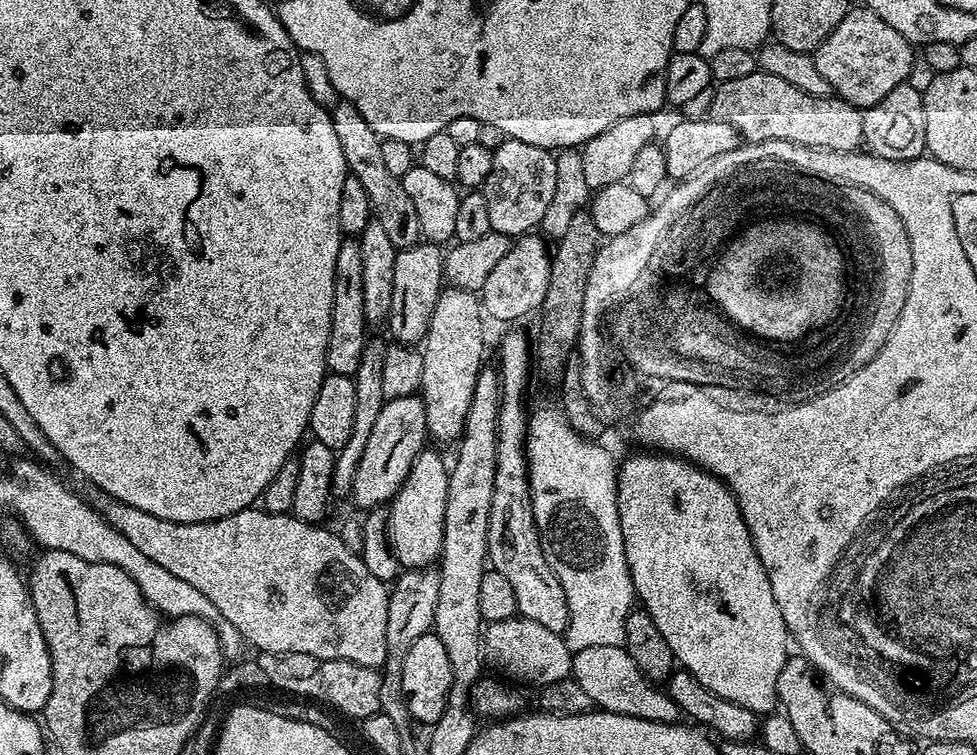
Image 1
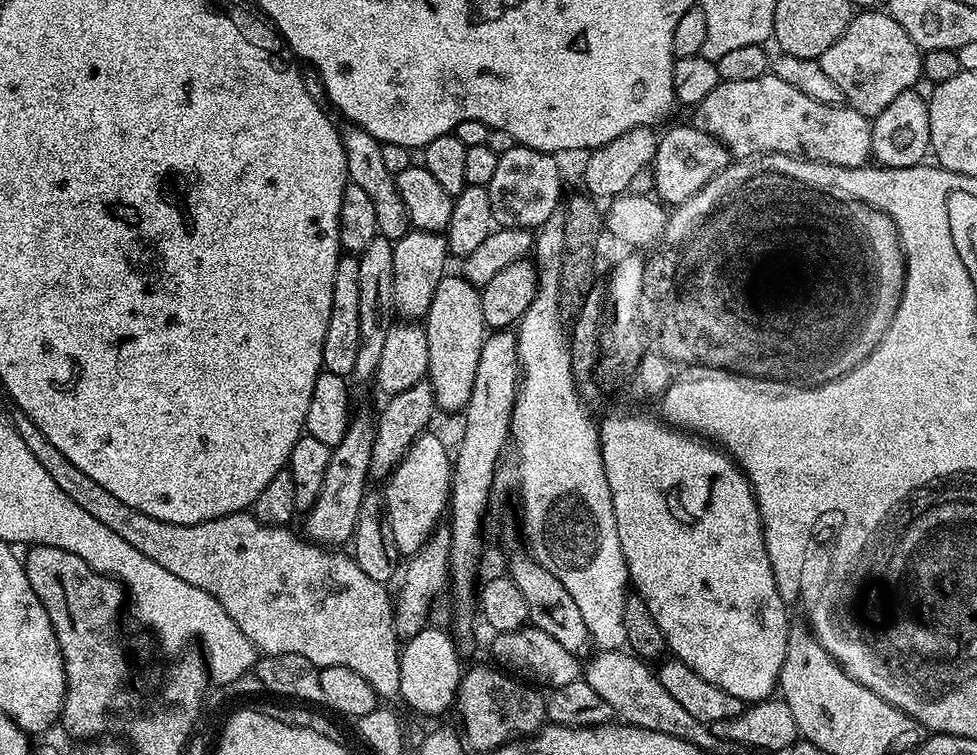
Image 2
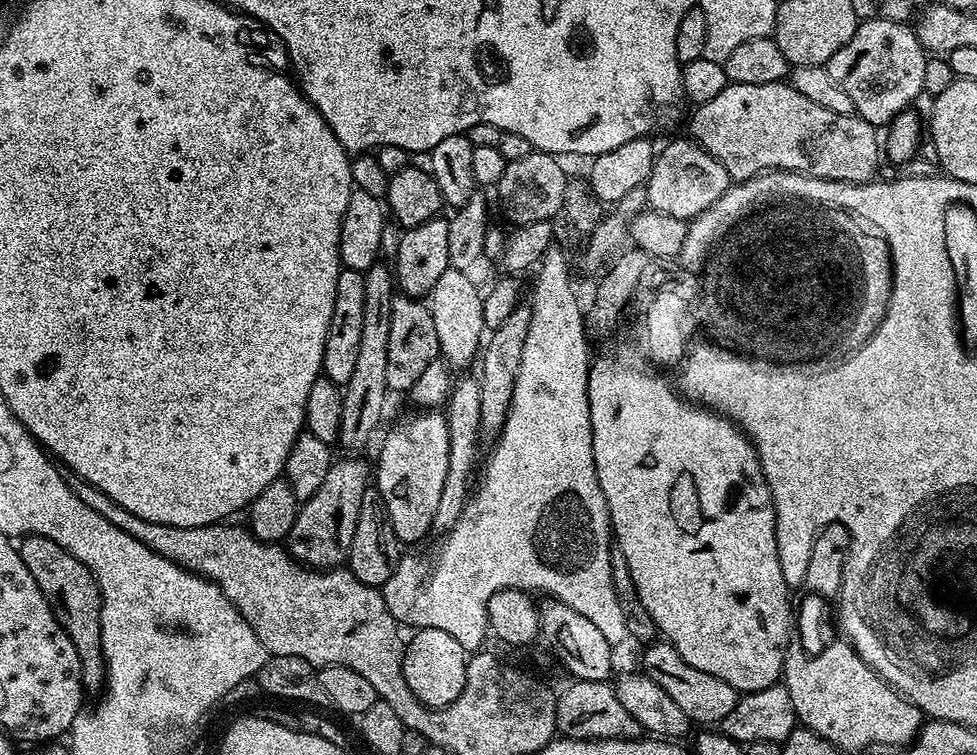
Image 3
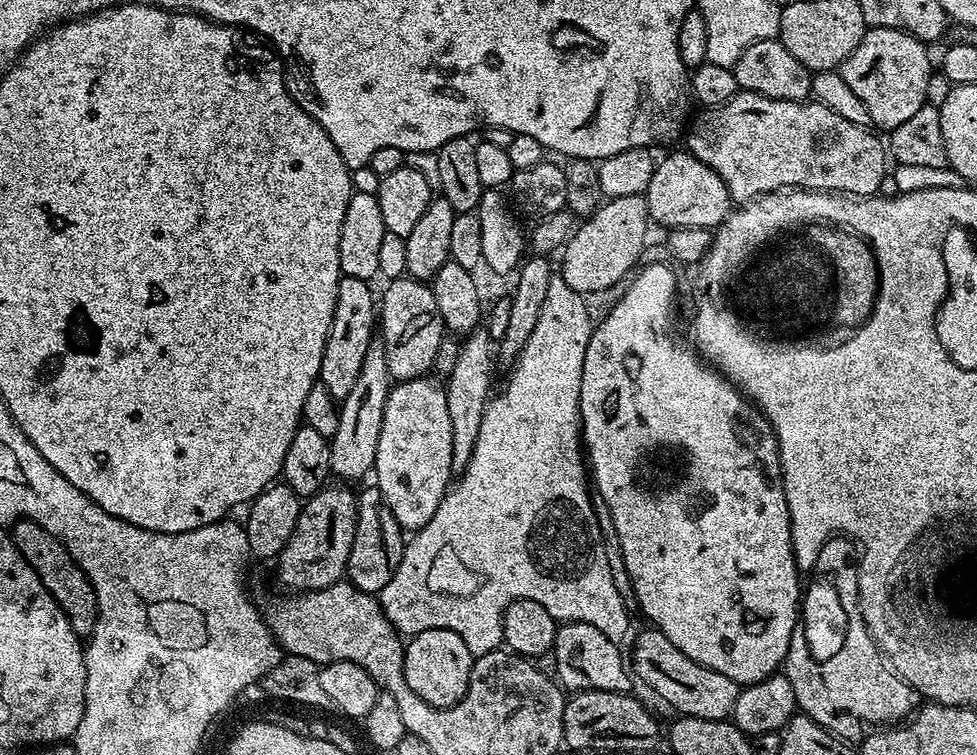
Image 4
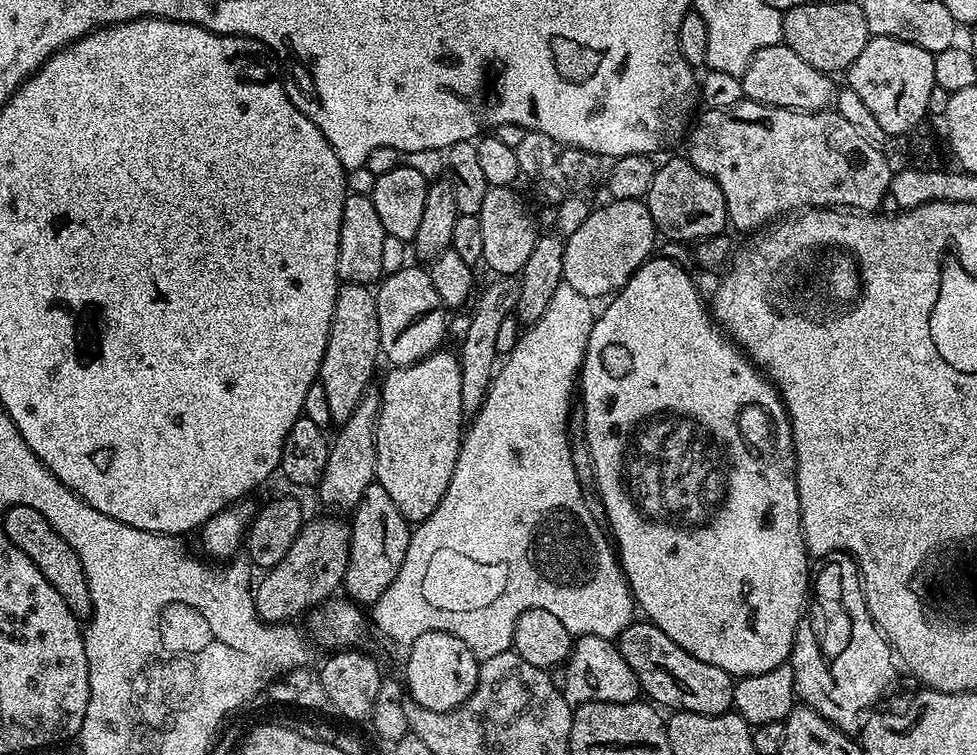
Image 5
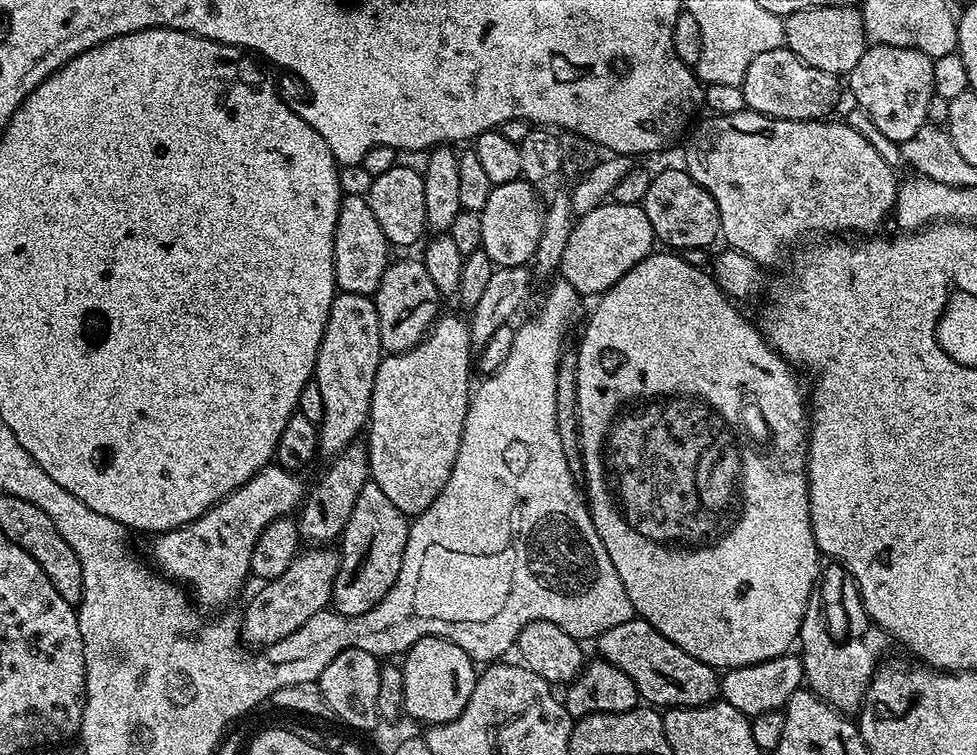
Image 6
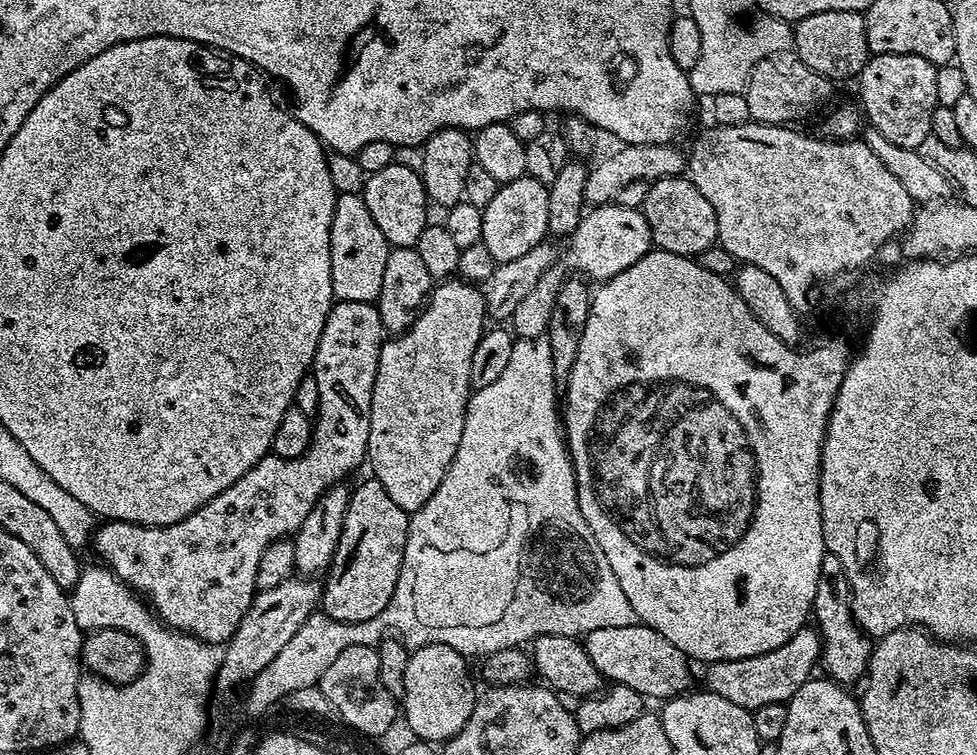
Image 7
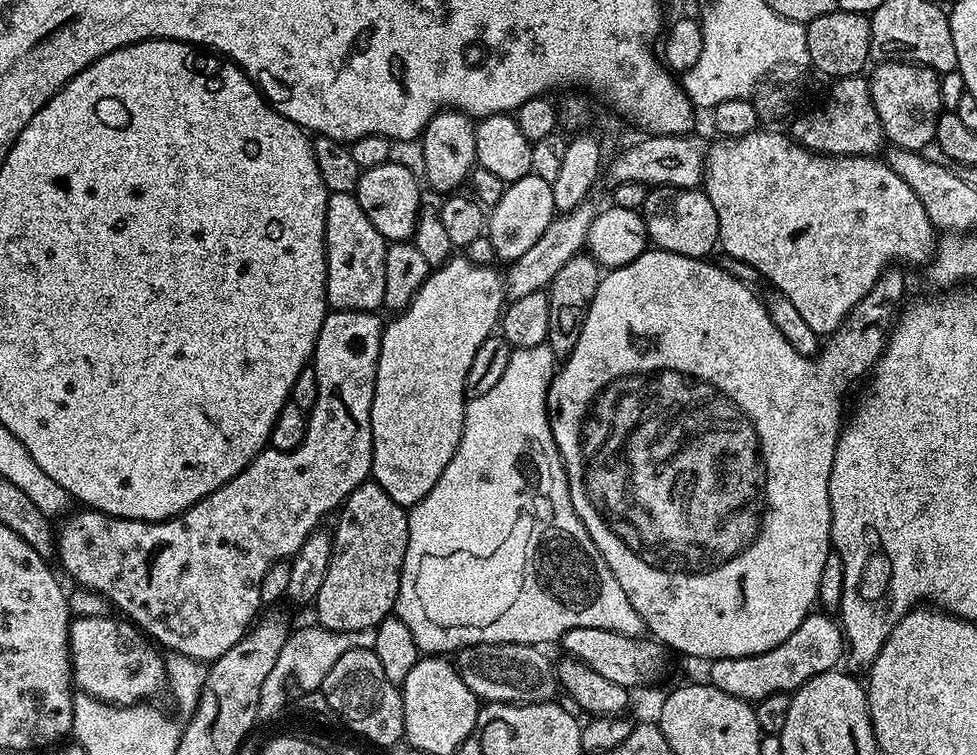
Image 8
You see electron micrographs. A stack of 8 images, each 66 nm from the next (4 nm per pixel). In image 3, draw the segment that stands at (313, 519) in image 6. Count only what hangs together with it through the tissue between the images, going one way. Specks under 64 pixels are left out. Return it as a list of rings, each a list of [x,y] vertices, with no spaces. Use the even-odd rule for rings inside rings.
[[[377,262],[364,273],[366,282],[366,307],[362,314],[362,339],[358,345],[358,359],[350,374],[350,382],[343,385],[342,426],[339,447],[364,448],[368,439],[376,432],[380,419],[384,416],[384,403],[390,397],[386,382],[386,354],[390,350],[390,318],[392,317],[392,297],[394,295],[394,272],[384,262]]]

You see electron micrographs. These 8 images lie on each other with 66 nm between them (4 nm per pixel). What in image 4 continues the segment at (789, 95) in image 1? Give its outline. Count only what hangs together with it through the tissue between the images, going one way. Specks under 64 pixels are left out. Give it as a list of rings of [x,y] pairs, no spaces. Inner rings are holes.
[[[737,91],[725,104],[708,106],[686,132],[687,151],[706,162],[726,182],[733,201],[747,202],[768,192],[807,188],[817,192],[842,192],[850,196],[875,196],[884,180],[886,148],[875,131],[854,126],[826,106],[803,100],[786,101],[766,97],[759,92]]]

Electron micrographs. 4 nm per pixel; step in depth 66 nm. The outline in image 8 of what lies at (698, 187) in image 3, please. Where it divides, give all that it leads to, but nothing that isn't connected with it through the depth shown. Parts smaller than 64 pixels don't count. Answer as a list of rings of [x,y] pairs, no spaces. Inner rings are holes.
[[[653,187],[644,200],[642,215],[647,239],[659,251],[704,258],[712,247],[717,247],[720,238],[718,214],[714,214],[710,198],[700,188]]]

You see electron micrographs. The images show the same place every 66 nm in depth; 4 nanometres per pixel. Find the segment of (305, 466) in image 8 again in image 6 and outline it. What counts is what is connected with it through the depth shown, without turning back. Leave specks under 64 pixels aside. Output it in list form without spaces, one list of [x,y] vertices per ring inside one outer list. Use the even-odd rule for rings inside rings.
[[[337,291],[332,299],[326,330],[316,359],[314,382],[322,394],[320,452],[331,458],[343,452],[356,436],[365,431],[368,411],[372,405],[374,374],[382,359],[378,310],[372,296]],[[269,466],[263,468],[258,474],[254,474],[254,478],[250,478],[245,482],[241,488],[231,492],[225,500],[219,500],[216,503],[216,507],[206,510],[201,516],[198,517],[194,522],[189,524],[183,524],[180,528],[175,528],[169,532],[159,533],[155,537],[156,540],[152,544],[152,560],[151,563],[159,569],[163,575],[167,576],[169,580],[173,582],[179,582],[191,595],[194,597],[195,603],[200,606],[204,604],[228,604],[240,591],[244,588],[244,579],[249,579],[250,576],[250,554],[254,554],[254,546],[258,542],[258,538],[262,534],[262,530],[266,530],[266,526],[270,526],[270,522],[274,522],[278,518],[283,516],[292,516],[303,505],[304,497],[306,495],[306,484],[300,481],[301,477],[295,472],[288,472],[285,468],[279,466]]]

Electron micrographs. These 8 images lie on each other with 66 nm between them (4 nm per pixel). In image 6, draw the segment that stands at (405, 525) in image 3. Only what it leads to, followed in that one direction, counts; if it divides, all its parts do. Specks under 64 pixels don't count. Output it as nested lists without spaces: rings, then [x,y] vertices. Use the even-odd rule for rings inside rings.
[[[444,314],[432,325],[432,331],[410,350],[385,355],[378,366],[378,374],[374,374],[372,405],[366,425],[370,480],[371,483],[382,486],[386,498],[390,498],[390,502],[394,502],[394,506],[398,506],[398,510],[402,510],[409,518],[425,512],[430,502],[442,494],[450,478],[450,470],[454,470],[454,458],[458,458],[458,446],[462,442],[470,399],[470,385],[473,383],[472,368],[474,372],[474,349],[469,321],[464,316]]]

